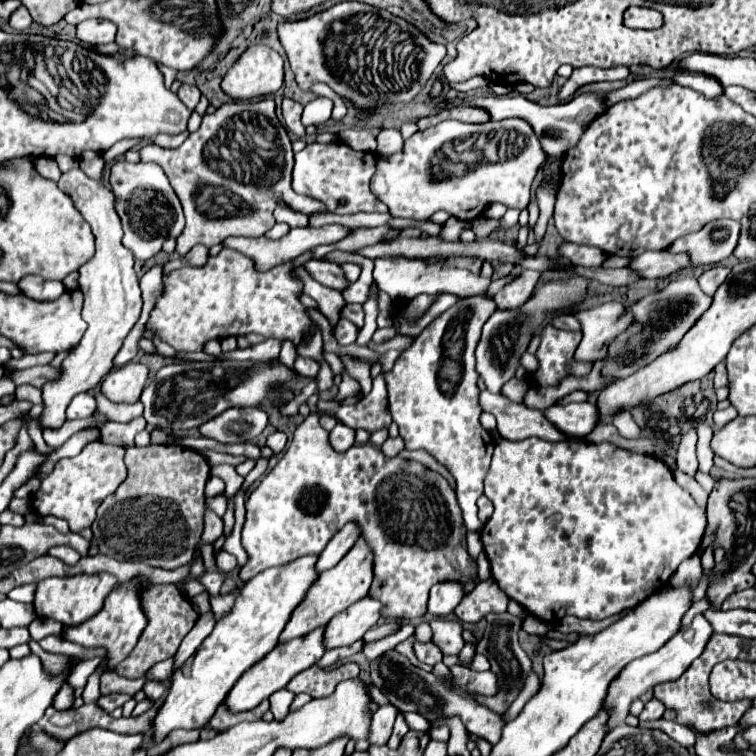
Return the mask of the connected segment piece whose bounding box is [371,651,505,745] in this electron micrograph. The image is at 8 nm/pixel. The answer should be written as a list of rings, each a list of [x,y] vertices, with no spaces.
[[[387,651],[381,657],[371,661],[371,683],[375,687],[379,687],[381,693],[401,713],[409,713],[409,711],[421,713],[429,723],[435,723],[439,719],[449,719],[449,717],[457,715],[471,735],[475,735],[479,739],[485,739],[491,745],[495,745],[499,741],[499,737],[501,737],[501,727],[505,725],[503,715],[497,715],[497,713],[489,711],[489,707],[477,703],[475,699],[445,687],[433,673],[417,669],[415,665],[409,663],[409,659],[405,655],[397,653],[397,651]]]

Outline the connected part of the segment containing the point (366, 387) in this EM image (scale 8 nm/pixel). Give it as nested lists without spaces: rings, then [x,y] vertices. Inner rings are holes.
[[[341,355],[341,359],[345,363],[347,373],[361,383],[363,396],[366,396],[371,391],[371,377],[369,377],[371,365],[367,365],[367,363],[353,363],[353,357],[349,357],[349,355]]]

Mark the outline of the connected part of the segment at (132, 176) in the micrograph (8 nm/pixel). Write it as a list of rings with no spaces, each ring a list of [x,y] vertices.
[[[117,161],[111,167],[109,185],[115,193],[115,209],[125,231],[123,245],[133,251],[135,259],[151,259],[161,251],[169,237],[177,237],[183,231],[185,219],[181,203],[159,165]]]

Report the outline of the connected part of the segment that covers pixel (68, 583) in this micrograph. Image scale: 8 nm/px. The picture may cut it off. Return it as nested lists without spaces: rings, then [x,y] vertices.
[[[79,573],[73,577],[51,577],[51,579],[43,579],[37,583],[33,607],[39,617],[49,617],[63,625],[77,625],[93,617],[101,609],[101,603],[105,601],[105,595],[109,591],[111,587],[109,587],[107,573],[93,573],[93,575]]]

